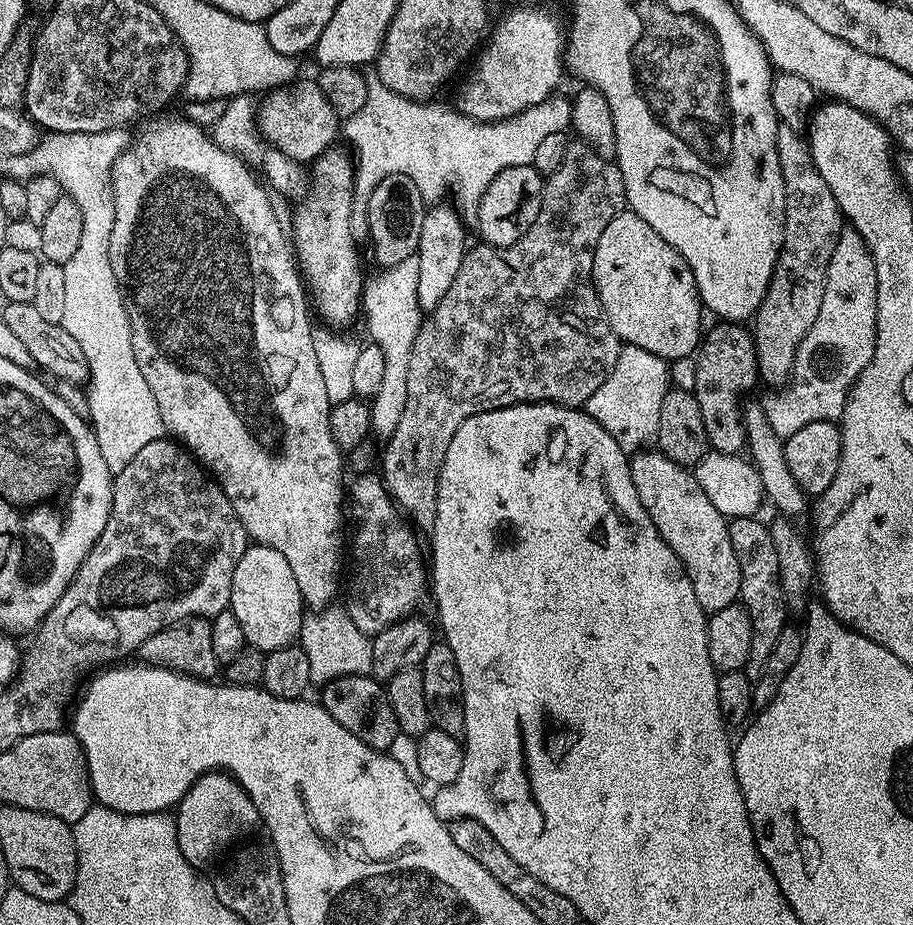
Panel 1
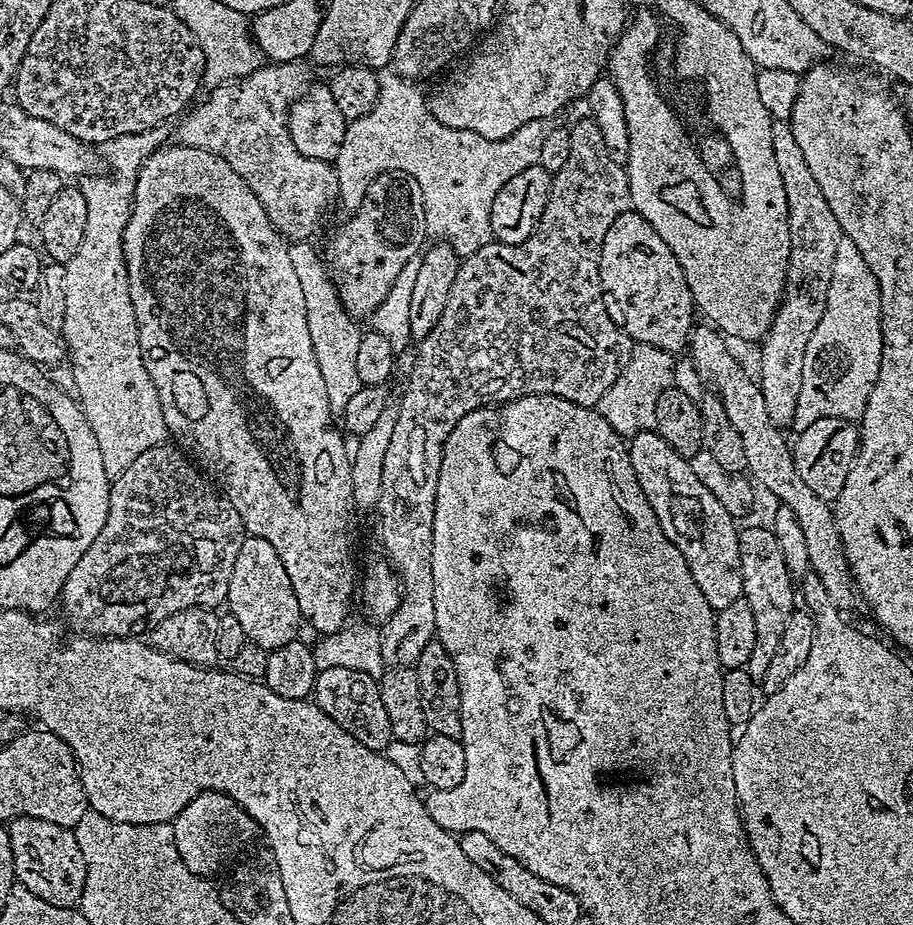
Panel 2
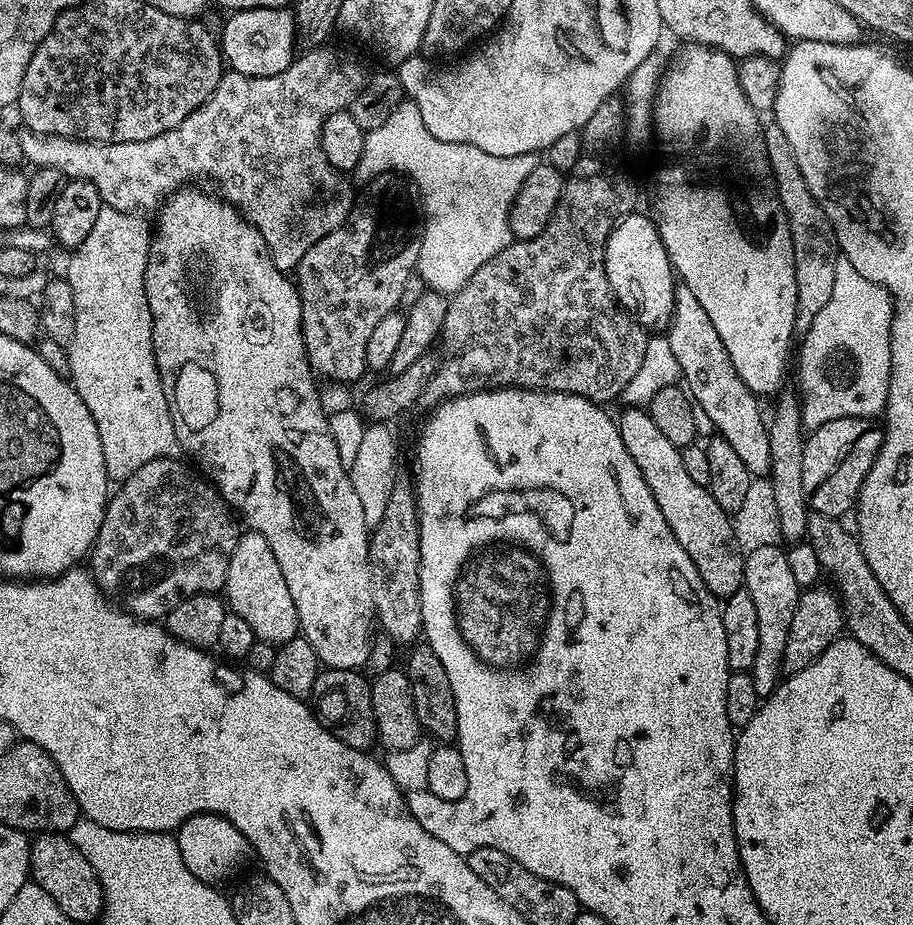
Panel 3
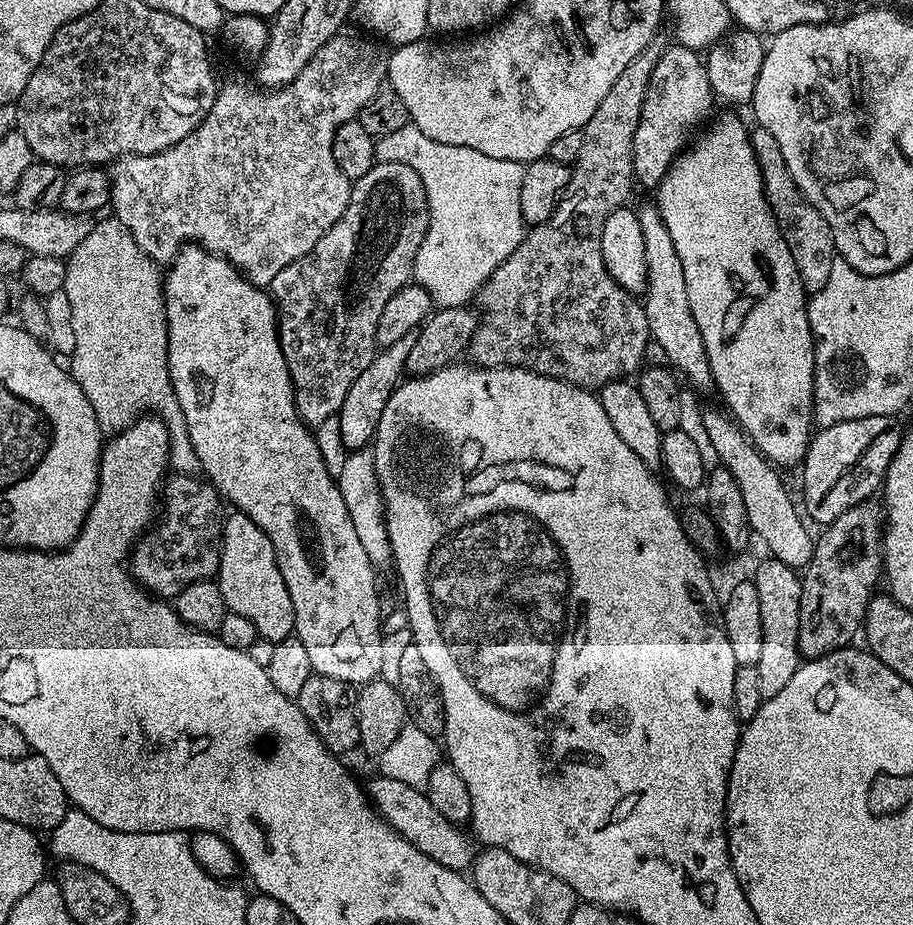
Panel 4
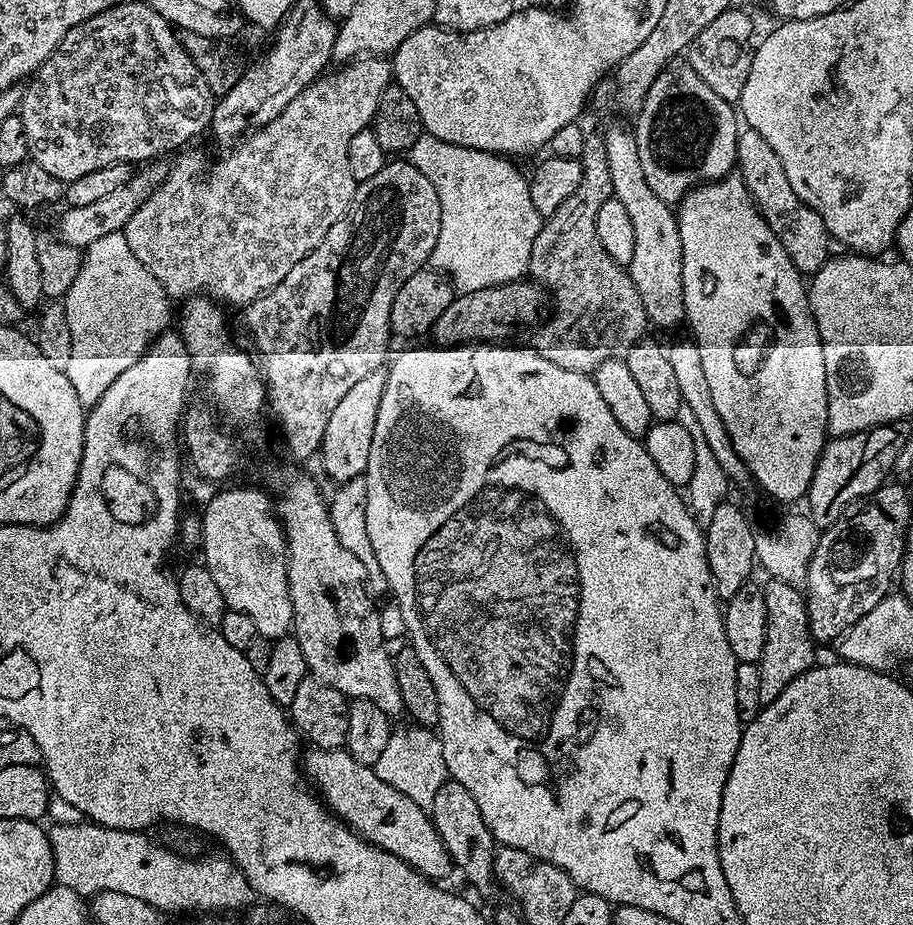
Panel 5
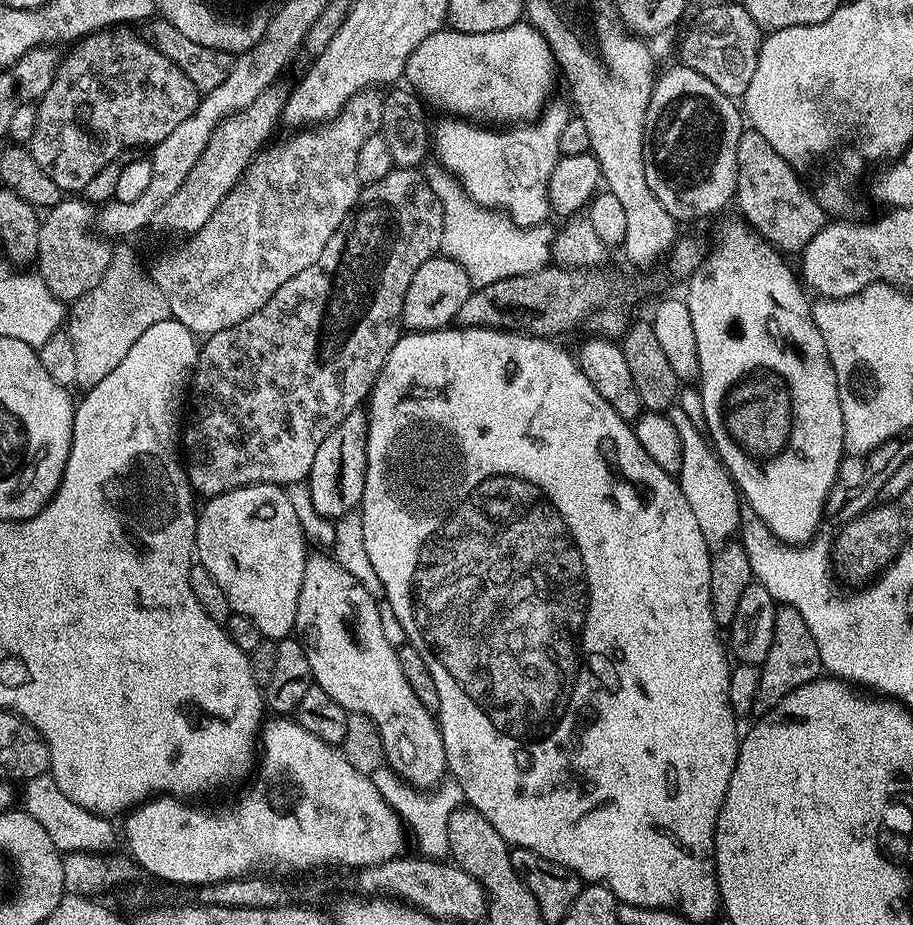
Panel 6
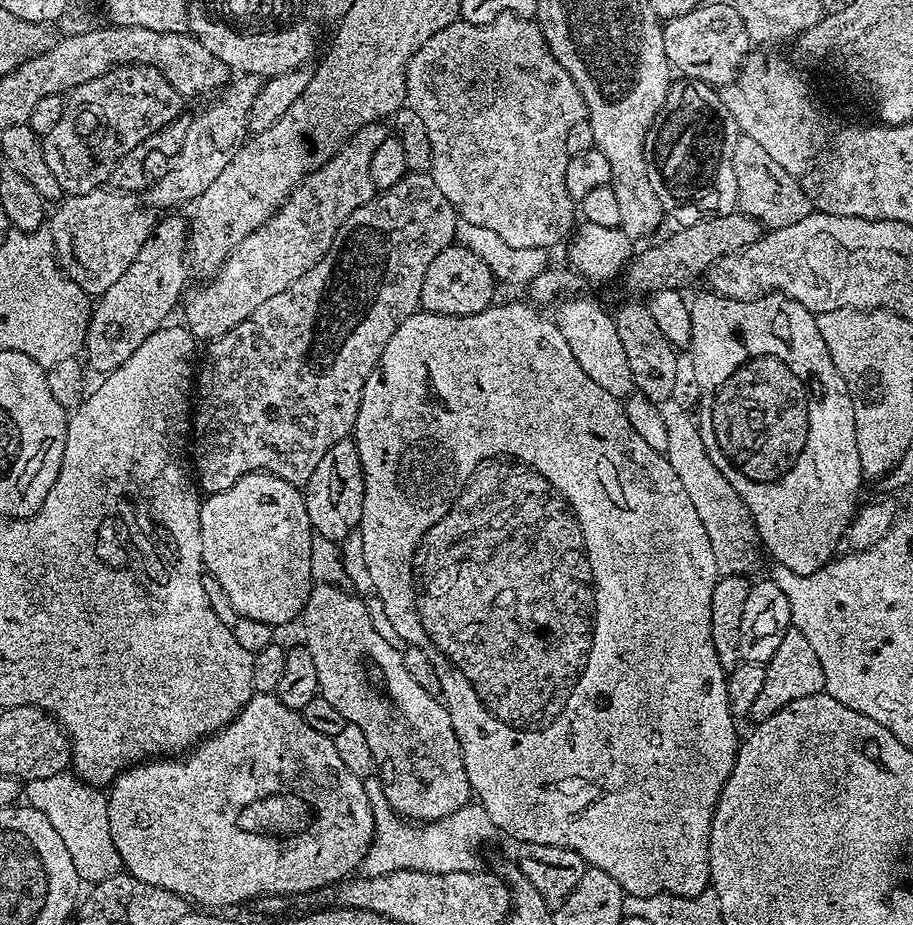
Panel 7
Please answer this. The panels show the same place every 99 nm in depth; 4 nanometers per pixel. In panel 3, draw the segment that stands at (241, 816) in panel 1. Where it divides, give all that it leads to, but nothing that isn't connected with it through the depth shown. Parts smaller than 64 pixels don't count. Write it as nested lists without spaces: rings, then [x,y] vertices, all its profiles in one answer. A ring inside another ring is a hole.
[[[213,812],[192,816],[175,829],[174,835],[178,842],[178,854],[182,854],[182,862],[186,862],[186,870],[190,870],[194,878],[213,886],[224,886],[227,880],[234,879],[239,874],[240,868],[246,867],[248,859],[253,859],[254,856],[252,844],[242,834],[242,830],[238,830],[238,826],[234,826],[234,822],[230,822],[225,816],[219,816]]]

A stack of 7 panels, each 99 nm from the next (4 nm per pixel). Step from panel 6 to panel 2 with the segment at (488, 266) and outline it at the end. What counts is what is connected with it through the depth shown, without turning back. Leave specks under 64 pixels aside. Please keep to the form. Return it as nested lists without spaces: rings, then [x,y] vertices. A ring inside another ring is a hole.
[[[384,70],[379,73],[378,102],[374,110],[349,123],[342,150],[338,152],[338,158],[334,162],[340,191],[338,204],[348,214],[354,214],[358,206],[362,206],[362,198],[366,198],[370,182],[385,174],[409,176],[414,178],[414,182],[418,182],[418,190],[422,190],[427,235],[437,236],[440,239],[437,241],[452,248],[457,257],[470,256],[482,250],[482,246],[493,243],[490,210],[494,206],[494,198],[498,198],[498,190],[502,190],[502,186],[506,186],[506,182],[510,182],[516,174],[522,174],[530,166],[539,164],[542,145],[546,142],[546,134],[550,128],[545,121],[535,120],[504,140],[483,140],[472,132],[458,132],[442,126],[430,111],[426,96],[424,100],[423,94],[416,87],[415,83],[397,76],[395,71]]]

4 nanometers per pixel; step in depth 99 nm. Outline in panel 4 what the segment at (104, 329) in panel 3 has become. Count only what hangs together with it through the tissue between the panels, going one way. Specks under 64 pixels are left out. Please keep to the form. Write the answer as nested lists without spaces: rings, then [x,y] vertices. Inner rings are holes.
[[[109,218],[109,220],[102,221],[101,224],[100,221],[93,223],[90,234],[86,234],[86,238],[82,238],[82,242],[78,242],[78,246],[72,251],[71,256],[67,257],[64,269],[66,270],[66,278],[62,291],[66,294],[66,298],[70,298],[70,314],[74,314],[74,322],[72,323],[74,326],[74,350],[70,357],[70,371],[78,382],[82,394],[86,394],[90,406],[94,406],[94,414],[101,429],[105,433],[115,434],[135,423],[138,418],[145,414],[155,414],[168,431],[168,463],[171,471],[185,476],[197,475],[200,472],[198,454],[194,454],[194,446],[190,442],[190,434],[186,430],[186,414],[182,414],[182,406],[178,406],[174,386],[168,377],[168,323],[164,309],[164,282],[161,269],[156,261],[140,249],[138,242],[130,234],[130,230],[126,230],[126,226],[122,226],[120,221],[115,218]]]

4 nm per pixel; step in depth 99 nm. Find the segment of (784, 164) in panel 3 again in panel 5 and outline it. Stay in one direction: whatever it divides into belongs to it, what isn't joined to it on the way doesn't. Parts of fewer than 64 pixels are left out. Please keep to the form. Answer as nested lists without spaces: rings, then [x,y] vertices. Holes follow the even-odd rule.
[[[745,127],[736,137],[736,168],[743,177],[744,185],[750,190],[756,209],[766,218],[770,230],[782,242],[782,250],[794,262],[801,274],[814,274],[830,258],[828,244],[830,237],[826,230],[826,222],[798,194],[794,194],[794,186],[790,186],[790,178],[786,178],[786,169],[782,166],[782,158],[774,154],[770,142],[762,138],[752,128]]]

